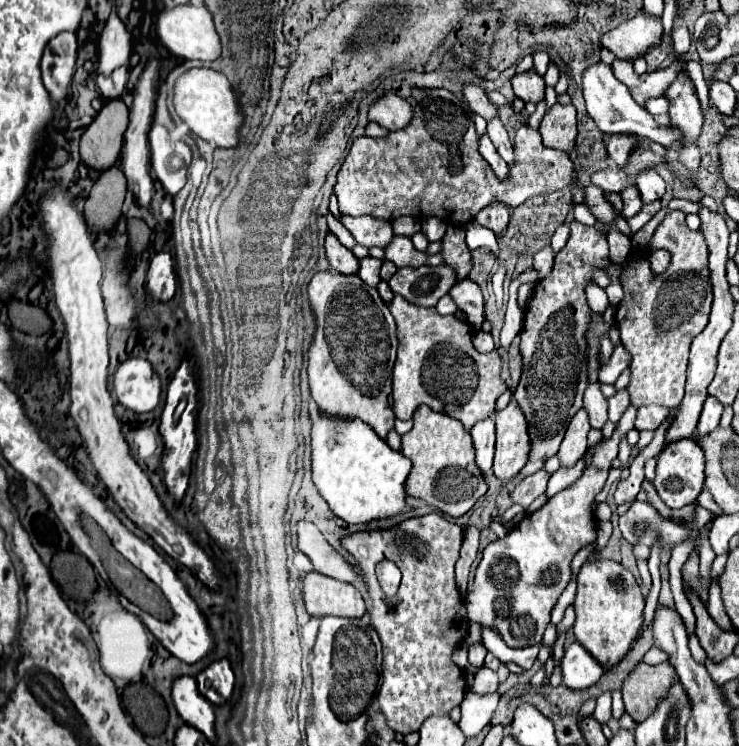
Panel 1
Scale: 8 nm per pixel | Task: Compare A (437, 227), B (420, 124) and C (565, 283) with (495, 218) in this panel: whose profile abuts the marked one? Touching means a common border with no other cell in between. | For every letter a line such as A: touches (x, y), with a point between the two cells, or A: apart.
A: apart
B: touches (490, 203)
C: apart

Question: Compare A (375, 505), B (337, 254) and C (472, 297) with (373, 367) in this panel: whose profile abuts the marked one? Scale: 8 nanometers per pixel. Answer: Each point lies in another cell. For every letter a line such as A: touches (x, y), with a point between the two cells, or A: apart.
A: touches (353, 419)
B: touches (343, 274)
C: apart

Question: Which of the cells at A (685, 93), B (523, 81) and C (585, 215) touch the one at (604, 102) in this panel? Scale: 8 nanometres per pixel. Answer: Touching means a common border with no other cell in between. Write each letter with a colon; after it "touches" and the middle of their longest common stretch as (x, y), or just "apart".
A: touches (679, 129)
B: apart
C: apart

